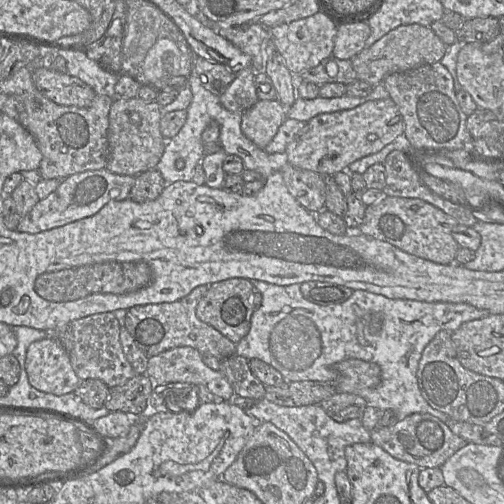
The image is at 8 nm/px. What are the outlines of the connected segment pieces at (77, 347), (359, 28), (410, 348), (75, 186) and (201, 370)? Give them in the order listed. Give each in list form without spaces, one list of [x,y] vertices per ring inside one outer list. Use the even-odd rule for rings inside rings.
[[[113,312],[93,314],[80,318],[49,333],[67,351],[73,370],[81,380],[99,379],[112,388],[122,385],[136,374],[125,357],[120,342],[120,325]]]
[[[348,23],[337,27],[332,55],[341,60],[352,60],[361,52],[371,34],[367,23]]]
[[[249,279],[252,286],[262,295],[262,302],[259,308],[255,309],[250,322],[250,330],[248,334],[242,338],[239,343],[236,344],[235,355],[244,357],[247,360],[259,359],[270,366],[278,370],[284,378],[284,382],[297,382],[297,381],[318,381],[318,382],[330,382],[335,383],[337,375],[337,364],[345,359],[355,358],[361,359],[368,362],[374,362],[378,364],[381,368],[381,382],[380,384],[372,389],[362,389],[359,391],[359,395],[362,396],[366,401],[367,405],[376,407],[385,411],[390,409],[394,411],[398,420],[402,420],[405,417],[414,413],[429,413],[441,421],[443,421],[451,430],[451,427],[447,422],[447,414],[434,409],[429,403],[423,398],[417,379],[417,371],[419,366],[419,361],[422,356],[422,352],[429,342],[435,337],[435,335],[442,330],[449,330],[454,332],[463,323],[475,319],[483,318],[489,314],[488,311],[479,309],[468,303],[449,303],[449,302],[424,302],[409,299],[390,299],[383,295],[371,293],[365,290],[354,290],[353,294],[345,302],[336,305],[318,305],[312,303],[305,299],[300,290],[300,284],[291,284],[287,286],[279,286],[275,284],[270,284],[264,281],[258,281],[255,279]]]
[[[106,168],[74,174],[62,180],[59,187],[46,199],[40,200],[33,209],[21,219],[16,231],[36,234],[61,227],[77,220],[93,216],[111,201],[129,198],[136,176],[119,175]]]
[[[188,346],[176,347],[148,358],[146,375],[155,383],[188,383],[191,386],[203,385],[211,393],[229,401],[234,390],[221,371],[207,367],[201,354]]]

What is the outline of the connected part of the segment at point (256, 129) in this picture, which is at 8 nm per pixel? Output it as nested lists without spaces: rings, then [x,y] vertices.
[[[258,100],[242,114],[241,130],[264,150],[286,118],[286,108],[278,100]]]

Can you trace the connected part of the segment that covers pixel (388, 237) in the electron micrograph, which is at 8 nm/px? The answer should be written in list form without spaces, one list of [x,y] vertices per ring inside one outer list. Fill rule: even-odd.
[[[387,196],[367,206],[363,223],[358,231],[353,232],[388,242],[404,252],[435,263],[450,264],[460,249],[452,235],[456,225],[454,218],[424,200]]]

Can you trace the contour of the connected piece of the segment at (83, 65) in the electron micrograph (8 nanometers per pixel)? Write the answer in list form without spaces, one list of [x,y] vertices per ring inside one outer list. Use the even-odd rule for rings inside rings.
[[[56,50],[66,61],[66,71],[89,85],[96,94],[117,98],[115,85],[119,75],[103,68],[81,50]]]

